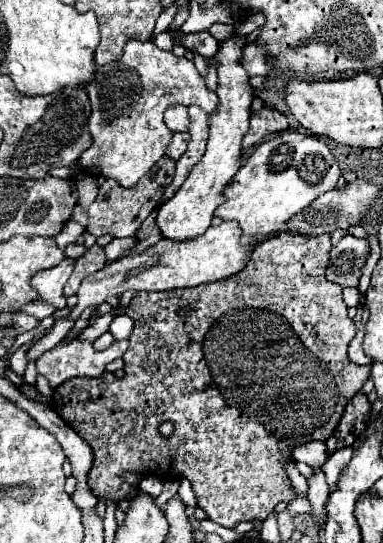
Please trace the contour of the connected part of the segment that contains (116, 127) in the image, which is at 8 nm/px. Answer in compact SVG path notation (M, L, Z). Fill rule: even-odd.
M130 40L124 48L124 54L120 60L98 66L94 80L86 86L90 104L92 104L92 114L88 120L90 134L92 134L92 146L80 156L78 164L86 174L92 176L102 176L102 178L112 178L124 188L132 188L138 184L142 176L164 156L166 148L172 142L172 132L168 126L162 122L162 114L166 108L174 104L182 106L192 106L198 104L204 108L208 114L212 114L218 108L218 96L216 92L210 92L204 88L204 80L200 78L194 62L186 60L184 56L178 58L172 52L160 50L154 42L138 42Z

